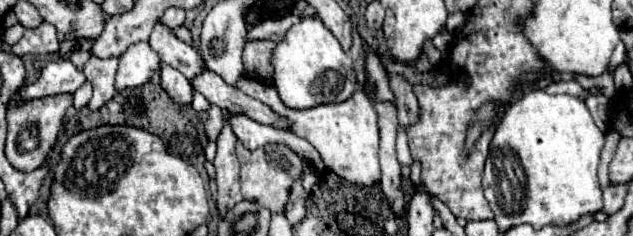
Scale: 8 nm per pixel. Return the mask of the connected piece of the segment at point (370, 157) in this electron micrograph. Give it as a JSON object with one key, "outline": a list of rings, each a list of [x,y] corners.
{"outline":[[[239,77],[237,87],[263,101],[265,105],[271,107],[271,111],[283,119],[287,119],[291,123],[291,131],[299,137],[305,137],[309,143],[315,145],[315,149],[321,153],[327,169],[339,173],[339,177],[357,183],[357,185],[373,185],[381,179],[381,171],[379,171],[379,129],[377,129],[377,117],[375,117],[375,109],[371,105],[371,99],[367,97],[365,91],[355,91],[351,99],[343,101],[343,103],[335,103],[335,105],[317,105],[311,109],[291,109],[287,105],[283,105],[283,101],[279,99],[279,93],[275,89],[273,83],[269,83],[267,79],[263,81],[255,81],[255,77]]]}

